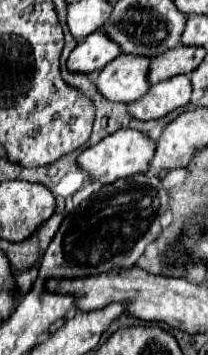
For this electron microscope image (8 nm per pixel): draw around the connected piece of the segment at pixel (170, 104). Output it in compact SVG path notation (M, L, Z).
M174 75L150 87L146 97L128 105L128 113L136 119L158 119L166 113L184 107L192 97L190 75Z

